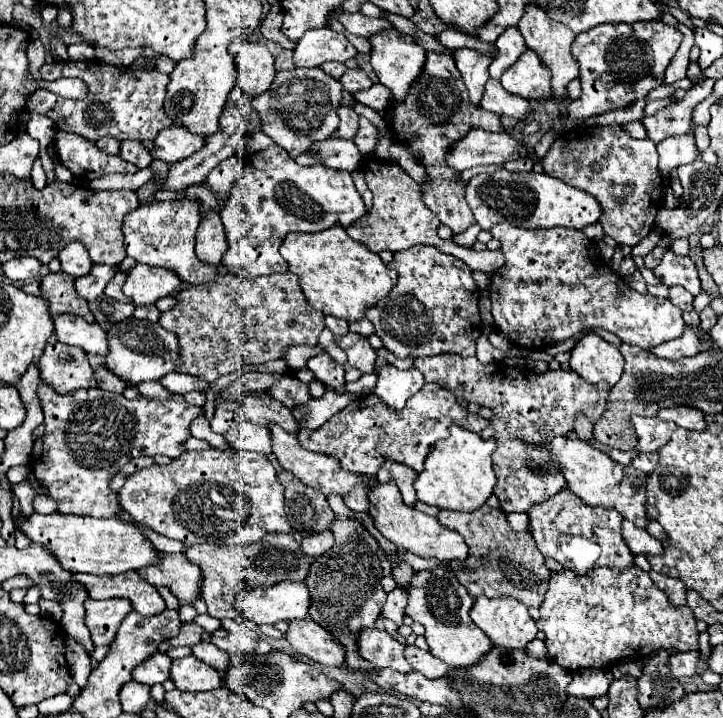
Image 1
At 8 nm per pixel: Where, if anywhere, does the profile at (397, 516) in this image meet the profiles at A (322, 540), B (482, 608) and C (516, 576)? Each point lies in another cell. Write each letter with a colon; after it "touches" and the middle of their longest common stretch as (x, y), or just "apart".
A: apart
B: apart
C: touches (462, 539)

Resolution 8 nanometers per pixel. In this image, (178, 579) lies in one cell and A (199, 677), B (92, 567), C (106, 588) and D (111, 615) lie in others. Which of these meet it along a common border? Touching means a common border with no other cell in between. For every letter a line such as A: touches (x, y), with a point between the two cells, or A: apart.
A: apart
B: touches (152, 565)
C: touches (145, 579)
D: apart

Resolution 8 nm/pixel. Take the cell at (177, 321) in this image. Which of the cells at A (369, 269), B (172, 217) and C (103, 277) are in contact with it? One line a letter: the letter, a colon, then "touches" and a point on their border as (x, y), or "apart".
A: touches (304, 294)
B: touches (207, 286)
C: apart

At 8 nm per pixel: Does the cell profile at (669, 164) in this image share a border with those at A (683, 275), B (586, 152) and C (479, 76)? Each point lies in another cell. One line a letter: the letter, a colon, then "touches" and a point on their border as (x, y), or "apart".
A: apart
B: touches (657, 163)
C: apart

